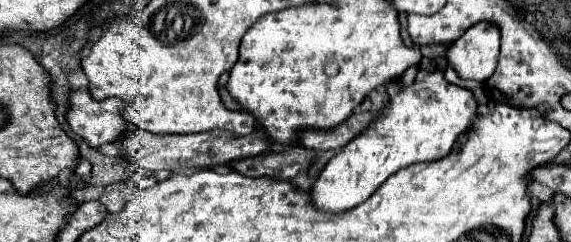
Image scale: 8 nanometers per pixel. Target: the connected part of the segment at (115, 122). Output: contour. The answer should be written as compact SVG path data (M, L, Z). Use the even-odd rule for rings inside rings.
M87 89L71 93L71 109L67 121L71 129L83 137L91 147L99 149L105 143L113 143L127 131L127 121L123 119L125 103L117 97L95 101Z

